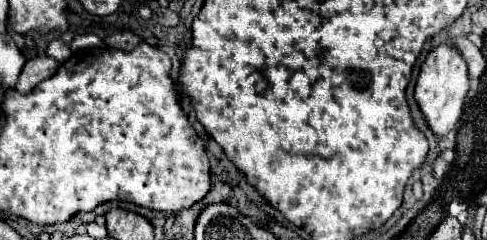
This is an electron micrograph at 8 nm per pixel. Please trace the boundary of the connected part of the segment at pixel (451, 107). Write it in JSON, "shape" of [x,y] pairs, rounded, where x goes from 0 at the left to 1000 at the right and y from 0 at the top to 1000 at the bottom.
{"shape":[[[908,179],[895,204],[887,204],[879,221],[867,288],[862,288],[850,404],[854,404],[867,471],[875,479],[875,504],[879,504],[883,538],[895,563],[912,571],[932,538],[932,521],[940,513],[940,496],[949,479],[953,413],[957,413],[961,371],[965,371],[961,271],[957,271],[957,246],[949,238],[949,221],[924,179]]]}

